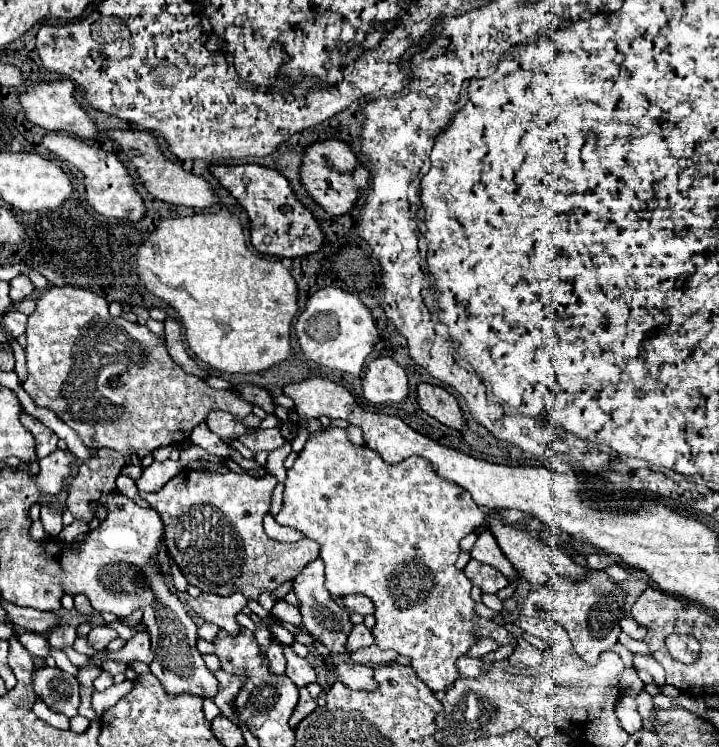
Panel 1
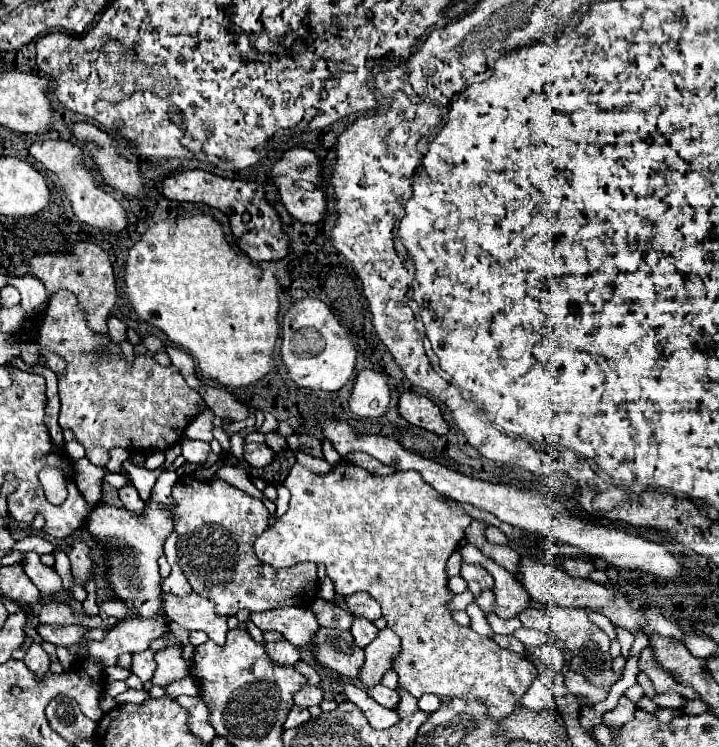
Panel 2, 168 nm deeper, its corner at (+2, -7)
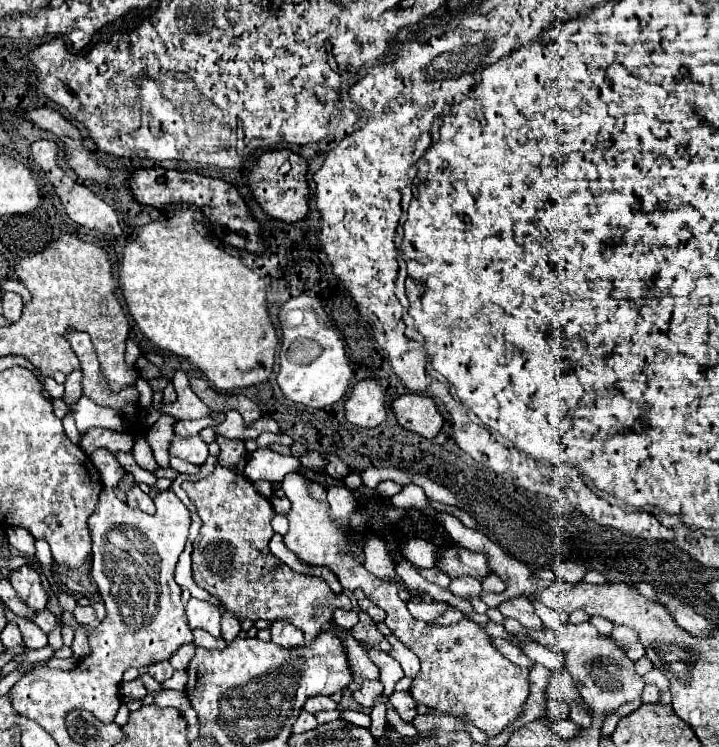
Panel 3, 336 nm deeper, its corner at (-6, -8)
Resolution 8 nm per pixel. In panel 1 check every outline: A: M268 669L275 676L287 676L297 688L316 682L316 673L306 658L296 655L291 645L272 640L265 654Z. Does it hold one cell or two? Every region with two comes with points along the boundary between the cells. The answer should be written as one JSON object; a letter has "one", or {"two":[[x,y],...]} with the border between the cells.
{"A":{"two":[[282,645],[282,653],[285,659],[285,674]]}}

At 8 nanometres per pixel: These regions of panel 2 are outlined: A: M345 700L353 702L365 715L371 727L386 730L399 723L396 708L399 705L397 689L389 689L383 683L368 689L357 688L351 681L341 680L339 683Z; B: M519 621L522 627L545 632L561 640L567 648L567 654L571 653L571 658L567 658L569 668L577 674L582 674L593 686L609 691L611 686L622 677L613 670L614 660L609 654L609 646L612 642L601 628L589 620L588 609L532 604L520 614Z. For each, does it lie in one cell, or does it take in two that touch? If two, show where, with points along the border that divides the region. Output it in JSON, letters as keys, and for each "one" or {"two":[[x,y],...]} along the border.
{"A":{"two":[[366,689],[379,704],[395,710]]},"B":"one"}

